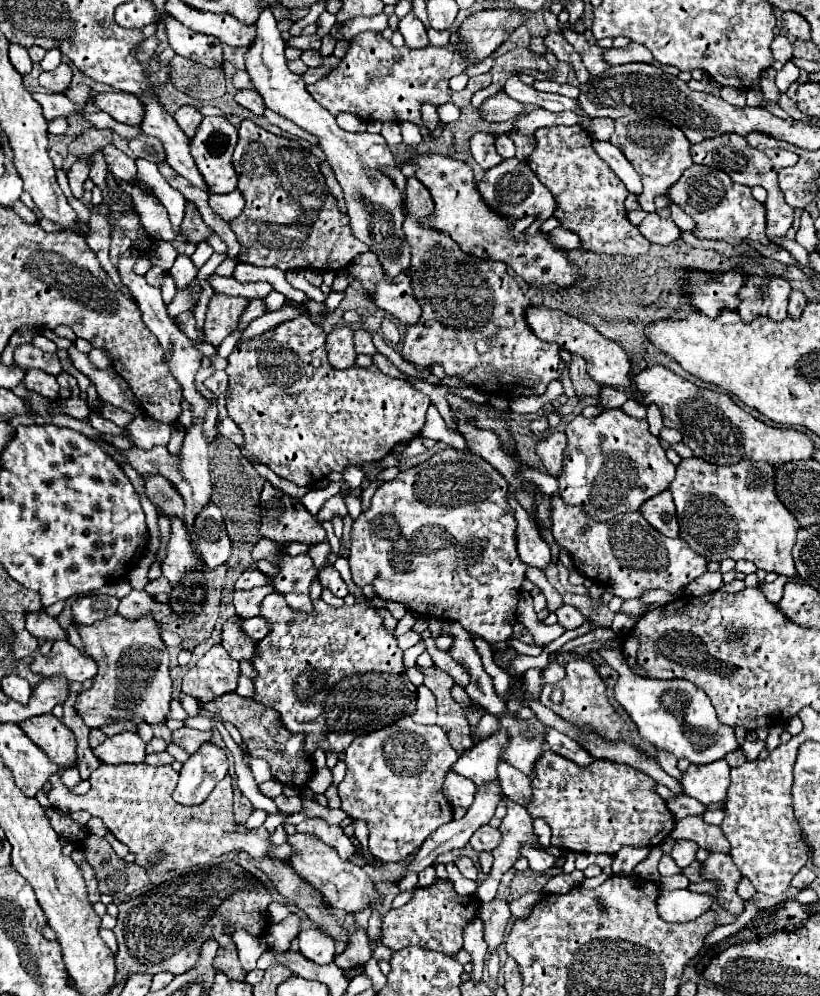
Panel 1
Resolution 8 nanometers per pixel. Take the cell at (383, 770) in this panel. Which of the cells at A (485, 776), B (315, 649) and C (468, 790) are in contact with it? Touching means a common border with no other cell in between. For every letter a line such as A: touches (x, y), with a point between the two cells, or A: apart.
A: touches (453, 762)
B: touches (373, 730)
C: touches (443, 792)

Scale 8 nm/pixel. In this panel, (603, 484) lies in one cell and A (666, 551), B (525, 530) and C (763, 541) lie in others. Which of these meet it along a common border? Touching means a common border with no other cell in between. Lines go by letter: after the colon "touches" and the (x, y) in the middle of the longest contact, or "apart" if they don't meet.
A: touches (589, 514)
B: apart
C: touches (673, 478)

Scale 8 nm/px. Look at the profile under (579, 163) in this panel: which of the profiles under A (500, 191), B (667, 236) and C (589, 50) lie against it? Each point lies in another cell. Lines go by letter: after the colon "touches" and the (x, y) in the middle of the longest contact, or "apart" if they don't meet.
A: touches (544, 184)
B: touches (643, 235)
C: apart

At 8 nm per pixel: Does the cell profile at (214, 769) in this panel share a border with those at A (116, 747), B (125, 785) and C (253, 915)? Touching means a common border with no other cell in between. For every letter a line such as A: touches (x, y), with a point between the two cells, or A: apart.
A: apart
B: touches (193, 805)
C: apart

